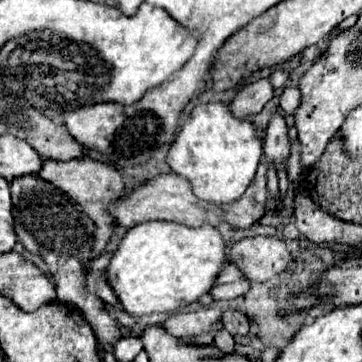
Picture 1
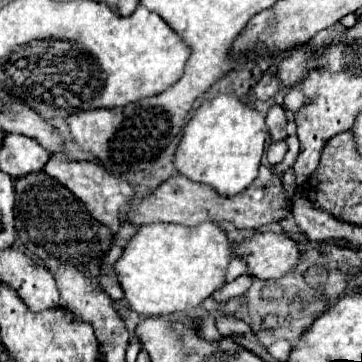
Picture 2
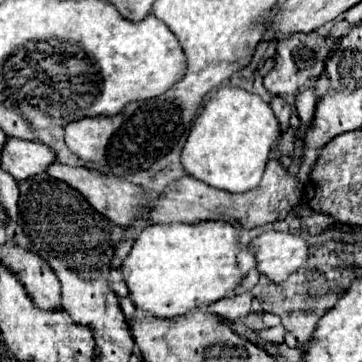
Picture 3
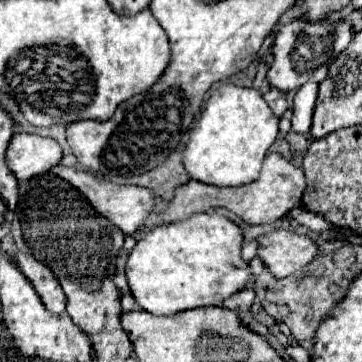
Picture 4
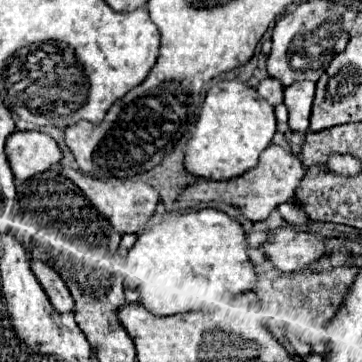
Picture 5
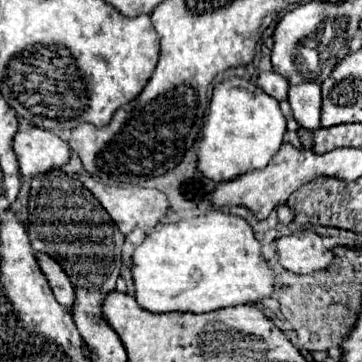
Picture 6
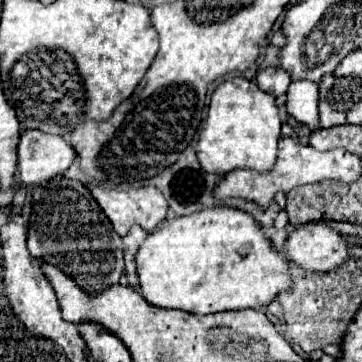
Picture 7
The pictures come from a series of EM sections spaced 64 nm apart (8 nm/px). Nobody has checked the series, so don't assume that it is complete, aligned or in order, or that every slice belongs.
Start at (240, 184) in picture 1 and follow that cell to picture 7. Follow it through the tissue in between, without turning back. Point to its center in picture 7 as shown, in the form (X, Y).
(243, 125)

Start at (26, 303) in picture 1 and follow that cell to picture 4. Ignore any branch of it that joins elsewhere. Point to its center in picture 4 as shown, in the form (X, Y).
(48, 288)

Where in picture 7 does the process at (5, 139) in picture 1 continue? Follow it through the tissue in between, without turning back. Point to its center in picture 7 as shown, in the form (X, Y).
(41, 156)

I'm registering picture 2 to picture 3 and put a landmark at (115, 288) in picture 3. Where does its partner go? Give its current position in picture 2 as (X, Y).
(113, 289)

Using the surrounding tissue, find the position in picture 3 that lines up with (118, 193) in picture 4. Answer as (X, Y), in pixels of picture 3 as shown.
(119, 191)

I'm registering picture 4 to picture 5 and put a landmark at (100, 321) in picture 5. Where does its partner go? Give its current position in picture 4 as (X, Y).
(96, 319)

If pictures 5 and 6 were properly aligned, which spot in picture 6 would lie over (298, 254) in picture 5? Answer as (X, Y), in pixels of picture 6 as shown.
(299, 259)

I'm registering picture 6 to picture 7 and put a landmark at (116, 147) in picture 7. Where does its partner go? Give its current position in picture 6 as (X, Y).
(116, 151)

